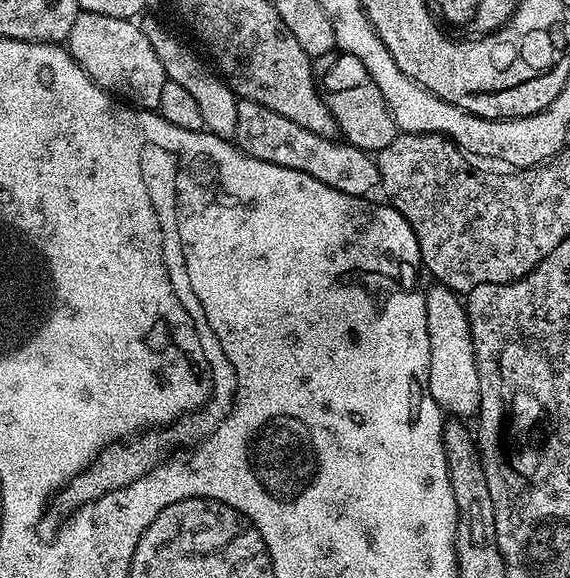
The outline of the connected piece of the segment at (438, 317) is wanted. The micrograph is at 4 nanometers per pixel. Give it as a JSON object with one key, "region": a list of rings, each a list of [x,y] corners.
{"region":[[[437,283],[431,286],[424,293],[430,340],[430,370],[426,385],[434,402],[442,408],[443,414],[454,419],[470,419],[477,414],[480,403],[480,375],[476,367],[466,306],[463,298],[454,290]]]}

